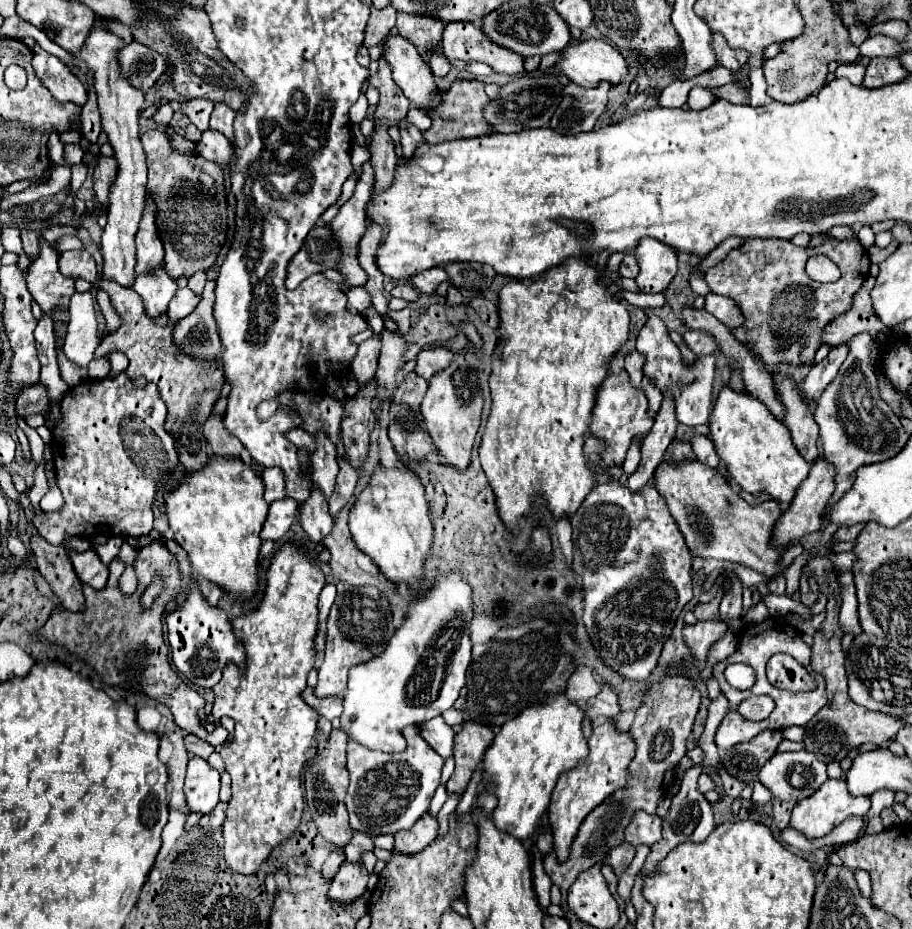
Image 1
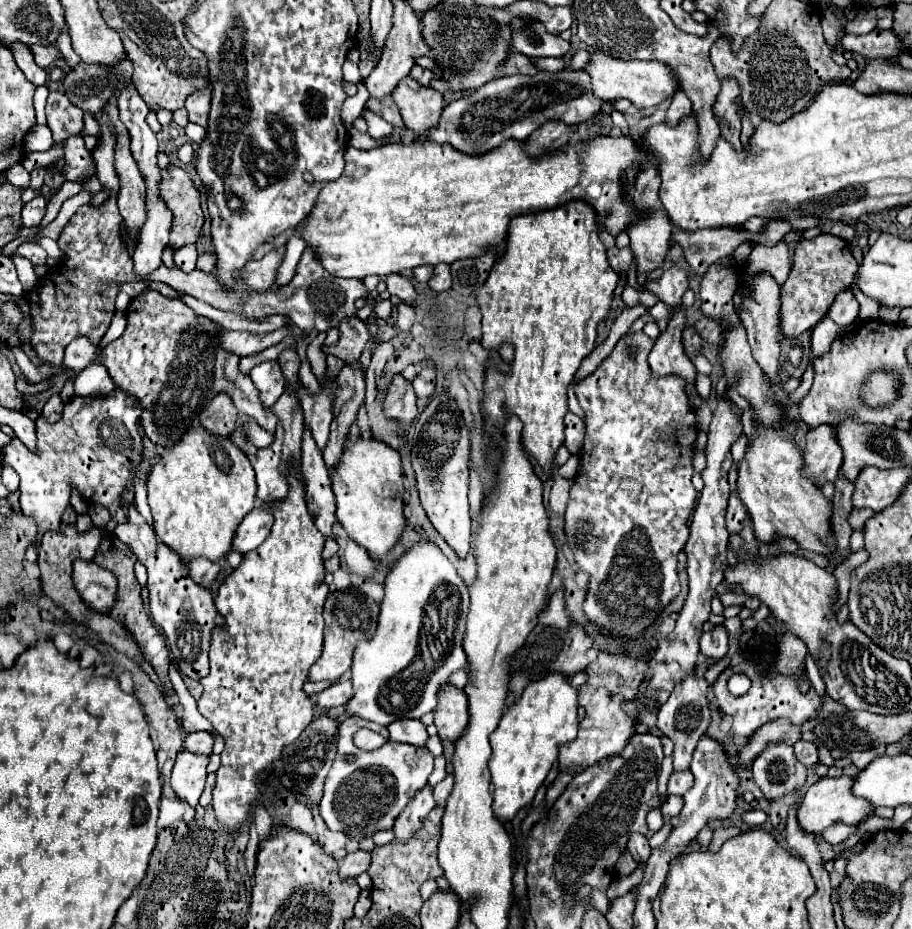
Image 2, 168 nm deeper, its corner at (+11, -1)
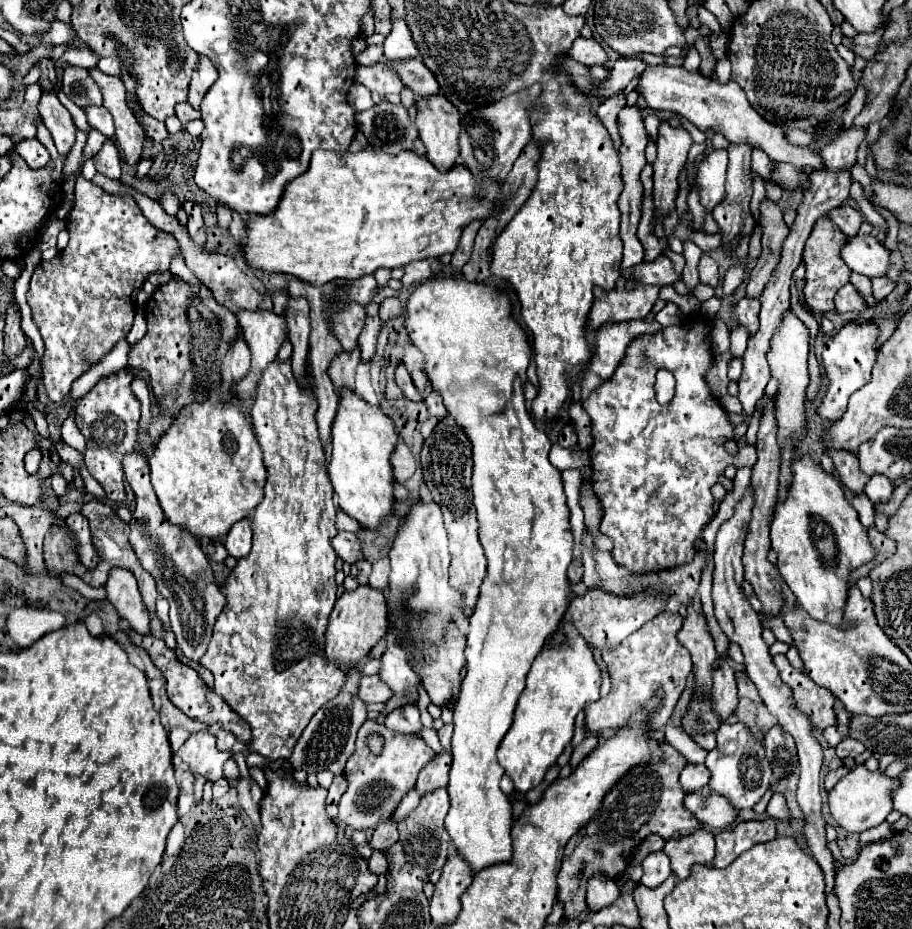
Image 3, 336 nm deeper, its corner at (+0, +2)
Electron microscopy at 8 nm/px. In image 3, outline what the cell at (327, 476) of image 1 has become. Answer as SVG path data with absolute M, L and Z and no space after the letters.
M359 348L355 352L341 352L329 366L329 376L339 390L355 390L355 370L359 366Z

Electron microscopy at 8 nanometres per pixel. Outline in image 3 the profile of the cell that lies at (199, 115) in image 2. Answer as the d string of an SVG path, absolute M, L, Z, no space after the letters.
M199 56L199 68L195 70L193 78L191 78L191 86L189 86L189 104L199 110L203 96L207 94L207 90L213 86L213 82L217 80L217 70L211 64L211 60L207 60L207 56Z

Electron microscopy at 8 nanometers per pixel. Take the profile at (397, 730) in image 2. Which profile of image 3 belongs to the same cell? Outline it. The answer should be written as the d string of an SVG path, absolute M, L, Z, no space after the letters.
M403 706L403 710L395 710L395 714L387 716L385 726L401 734L419 734L423 730L417 706Z

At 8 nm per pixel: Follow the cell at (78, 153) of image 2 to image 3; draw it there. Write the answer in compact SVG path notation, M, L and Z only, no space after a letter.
M43 92L39 100L39 112L47 126L47 130L53 136L53 142L59 150L61 158L67 158L71 154L71 148L75 144L77 126L69 114L69 110L57 100L55 92Z

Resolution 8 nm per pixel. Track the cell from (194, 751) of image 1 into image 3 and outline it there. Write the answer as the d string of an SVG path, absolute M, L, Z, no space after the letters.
M217 730L215 732L215 738L217 738L217 750L221 752L231 752L231 746L235 742L235 736L231 732L225 732L225 730Z

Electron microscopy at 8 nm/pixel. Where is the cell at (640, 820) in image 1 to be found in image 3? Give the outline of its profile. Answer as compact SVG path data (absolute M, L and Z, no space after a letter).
M663 850L647 854L641 864L643 864L643 870L645 870L645 874L641 878L641 884L647 886L647 888L657 888L671 874L671 862L669 862L669 858Z

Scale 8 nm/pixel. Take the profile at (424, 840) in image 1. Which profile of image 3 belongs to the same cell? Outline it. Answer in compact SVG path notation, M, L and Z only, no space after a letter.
M443 750L441 754L437 754L435 762L431 762L431 766L423 768L423 774L419 774L415 786L417 794L425 796L429 792L435 792L437 788L445 788L449 778L449 768L451 768L451 754Z

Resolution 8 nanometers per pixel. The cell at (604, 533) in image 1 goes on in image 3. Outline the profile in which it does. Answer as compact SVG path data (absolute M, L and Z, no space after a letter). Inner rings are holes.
M699 316L683 326L669 326L659 334L641 334L639 338L633 338L613 376L595 388L583 402L585 412L591 416L591 486L603 506L601 532L613 540L611 556L615 564L633 576L657 574L669 570L669 566L691 562L695 556L695 542L715 514L715 500L709 488L717 482L717 476L723 474L725 466L733 464L743 468L753 466L757 460L755 446L747 446L745 440L737 440L737 456L731 456L723 448L723 442L735 436L725 410L705 384L705 372L713 360L709 332L709 322L705 316ZM659 368L671 370L677 380L675 396L667 406L659 404L655 396L655 374Z

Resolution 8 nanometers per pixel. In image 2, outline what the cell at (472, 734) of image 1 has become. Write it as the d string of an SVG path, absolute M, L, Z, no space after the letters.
M448 681L448 685L444 685L444 689L440 689L440 701L434 709L434 725L438 727L438 737L448 739L452 743L462 735L462 731L468 725L468 699L466 699L464 691L456 689L450 681Z

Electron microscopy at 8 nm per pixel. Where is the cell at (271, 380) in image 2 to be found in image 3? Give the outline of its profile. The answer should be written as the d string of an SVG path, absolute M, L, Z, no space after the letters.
M271 362L257 386L253 404L253 428L263 450L267 468L265 498L253 514L251 554L237 562L221 586L227 596L223 614L217 616L211 644L201 666L215 676L215 694L235 710L249 726L251 740L247 752L257 752L267 760L289 758L297 738L311 716L333 700L345 684L345 672L331 662L323 662L323 630L335 604L335 550L331 538L337 534L333 486L325 470L325 452L315 424L317 402L309 384L301 386L291 374L291 362Z

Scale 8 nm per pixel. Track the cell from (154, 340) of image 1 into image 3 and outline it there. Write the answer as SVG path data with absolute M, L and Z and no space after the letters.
M183 280L159 286L145 302L147 334L131 344L127 368L145 370L155 400L163 414L175 418L187 404L205 402L221 384L221 362L241 336L235 314L219 304L203 286L189 286Z

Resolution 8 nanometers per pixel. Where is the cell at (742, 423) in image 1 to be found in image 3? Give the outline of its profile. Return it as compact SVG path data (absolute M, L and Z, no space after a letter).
M809 454L791 462L791 474L793 480L787 496L777 502L771 520L771 548L779 556L777 568L803 610L815 620L843 626L841 616L849 588L849 572L869 562L875 550L837 478L825 474L821 464Z

